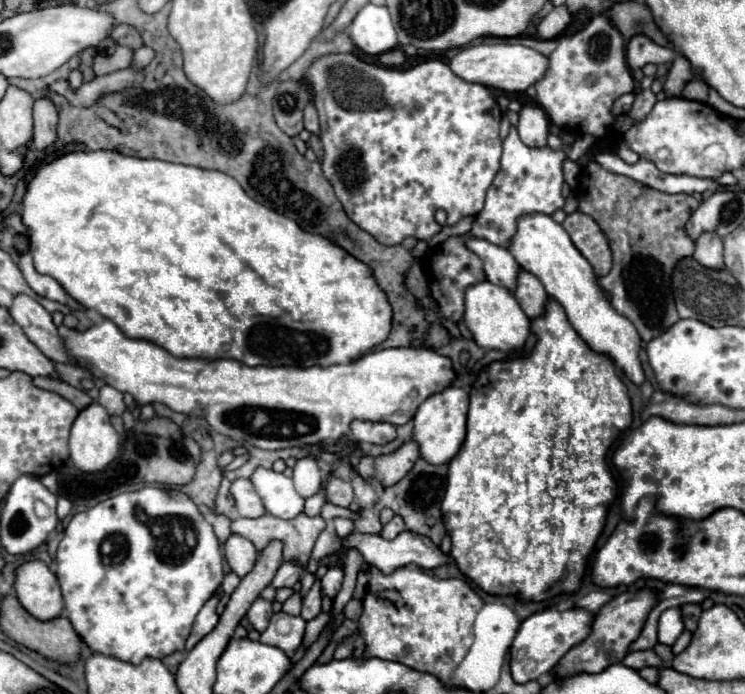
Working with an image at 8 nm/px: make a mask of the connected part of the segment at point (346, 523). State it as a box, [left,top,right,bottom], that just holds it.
[333,518,353,538]

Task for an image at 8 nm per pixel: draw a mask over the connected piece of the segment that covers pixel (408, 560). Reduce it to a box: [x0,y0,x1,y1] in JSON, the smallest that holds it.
[343,532,451,574]

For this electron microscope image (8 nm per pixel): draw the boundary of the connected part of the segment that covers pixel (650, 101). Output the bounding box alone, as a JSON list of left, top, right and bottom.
[629,90,657,120]

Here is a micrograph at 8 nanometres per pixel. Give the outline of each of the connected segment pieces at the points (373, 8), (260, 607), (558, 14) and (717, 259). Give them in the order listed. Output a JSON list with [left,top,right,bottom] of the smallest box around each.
[[347,2,397,56],[247,596,273,632],[537,6,571,38],[693,234,725,268]]

